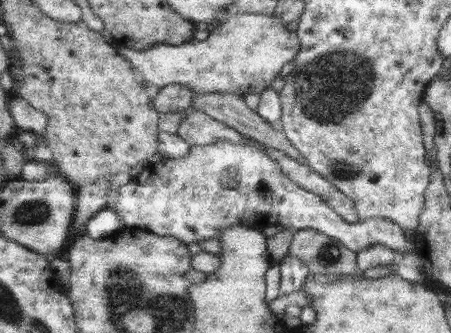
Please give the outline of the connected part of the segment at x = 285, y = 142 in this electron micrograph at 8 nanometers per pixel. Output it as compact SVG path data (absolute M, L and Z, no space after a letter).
M215 93L198 95L191 104L191 109L195 111L203 111L205 114L212 116L215 120L223 122L227 126L238 130L242 135L249 136L253 140L264 144L267 147L275 148L287 154L291 159L299 161L299 163L307 163L307 160L301 156L286 134L276 127L272 127L266 120L263 120L255 111L250 110L241 95L231 93Z

